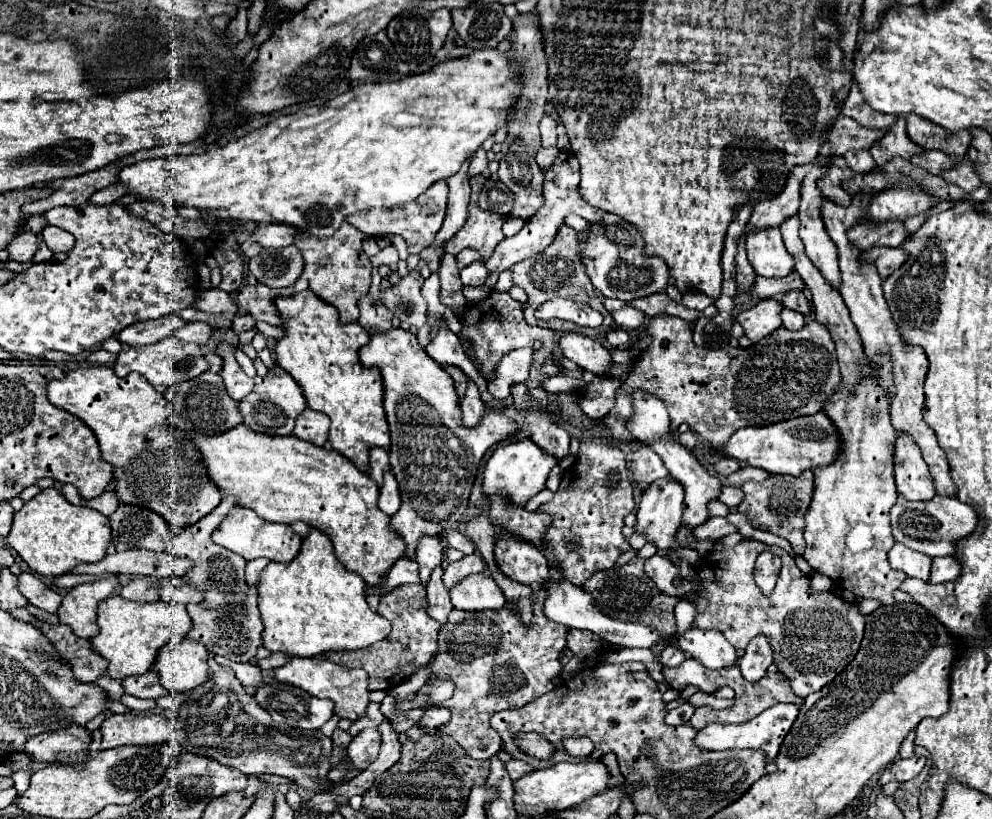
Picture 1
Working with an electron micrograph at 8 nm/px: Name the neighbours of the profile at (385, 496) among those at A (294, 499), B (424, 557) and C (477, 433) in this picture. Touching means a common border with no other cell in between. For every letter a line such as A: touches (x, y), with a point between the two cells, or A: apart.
A: touches (379, 507)
B: apart
C: touches (399, 492)

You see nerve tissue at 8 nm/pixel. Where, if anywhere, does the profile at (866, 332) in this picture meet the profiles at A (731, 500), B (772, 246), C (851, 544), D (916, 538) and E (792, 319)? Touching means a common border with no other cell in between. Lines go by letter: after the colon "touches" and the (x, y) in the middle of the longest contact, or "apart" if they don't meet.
A: apart
B: apart
C: touches (893, 384)
D: touches (945, 496)
E: apart

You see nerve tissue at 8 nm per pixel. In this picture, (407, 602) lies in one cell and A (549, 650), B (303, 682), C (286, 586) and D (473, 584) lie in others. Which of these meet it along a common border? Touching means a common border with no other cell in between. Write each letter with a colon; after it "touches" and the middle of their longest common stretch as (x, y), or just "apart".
A: touches (437, 637)
B: touches (351, 668)
C: touches (369, 645)
D: apart

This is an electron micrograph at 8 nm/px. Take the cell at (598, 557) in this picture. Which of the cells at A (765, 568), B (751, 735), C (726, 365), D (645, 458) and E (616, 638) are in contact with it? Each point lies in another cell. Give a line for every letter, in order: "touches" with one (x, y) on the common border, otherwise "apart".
A: apart
B: apart
C: touches (606, 436)
D: touches (628, 471)
E: touches (572, 583)

